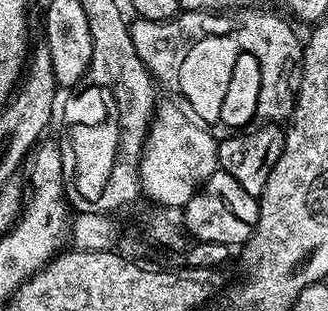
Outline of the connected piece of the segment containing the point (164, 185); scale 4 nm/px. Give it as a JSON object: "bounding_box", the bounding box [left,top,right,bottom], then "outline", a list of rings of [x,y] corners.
{"bounding_box":[139,100,219,210],"outline":[[[160,100],[147,128],[147,141],[139,163],[139,183],[159,207],[182,210],[219,169],[219,141],[186,108]]]}

